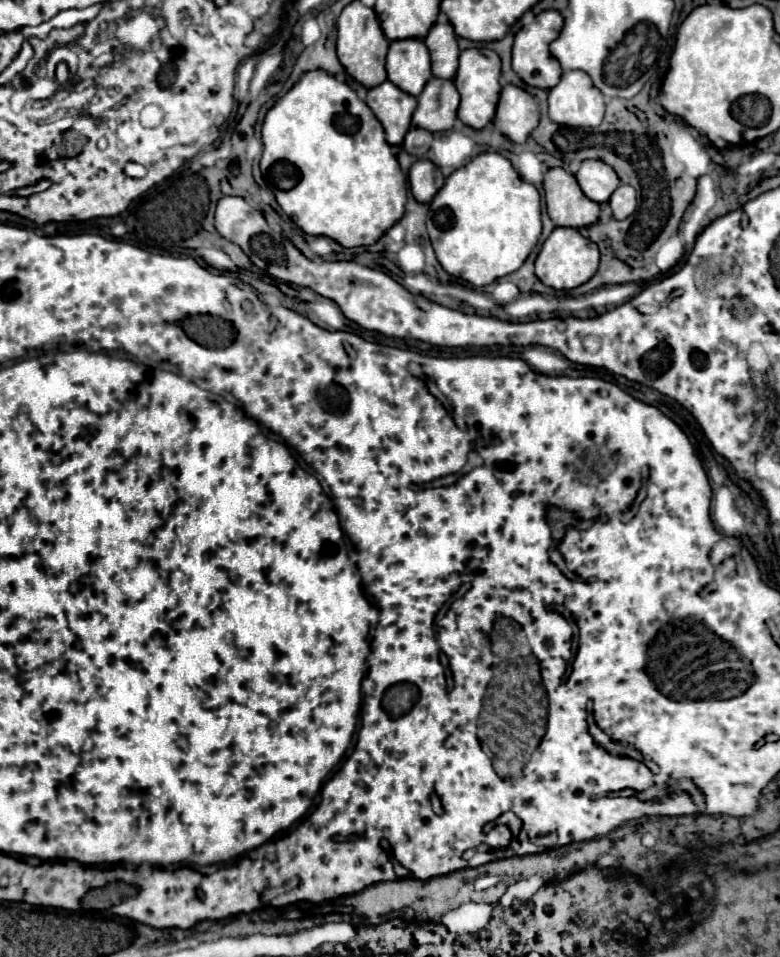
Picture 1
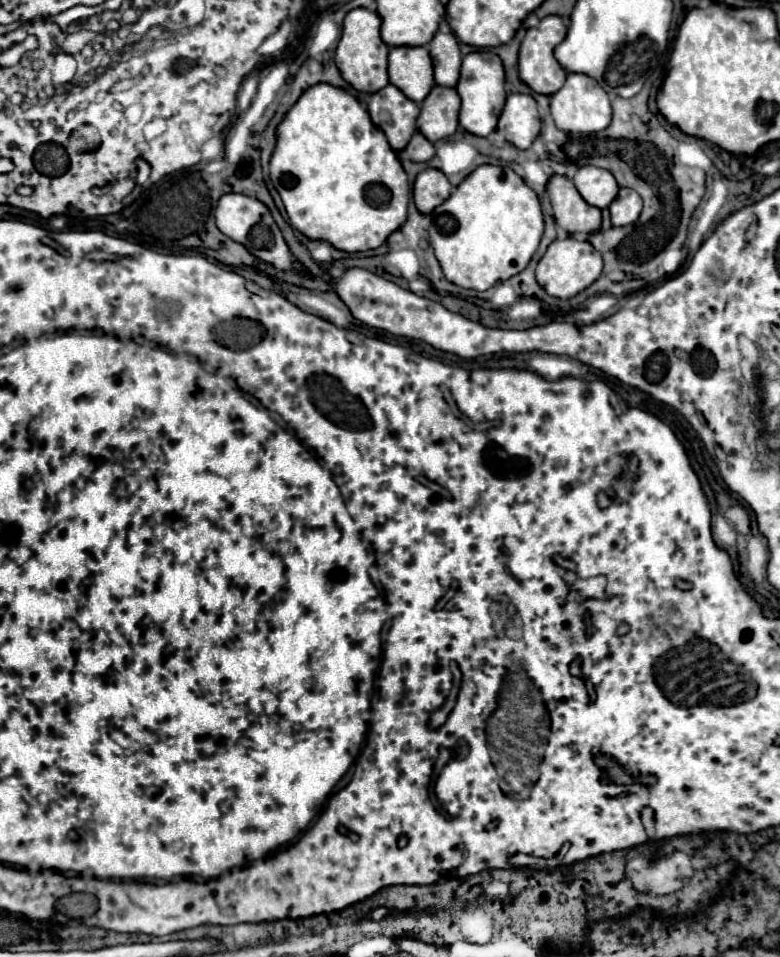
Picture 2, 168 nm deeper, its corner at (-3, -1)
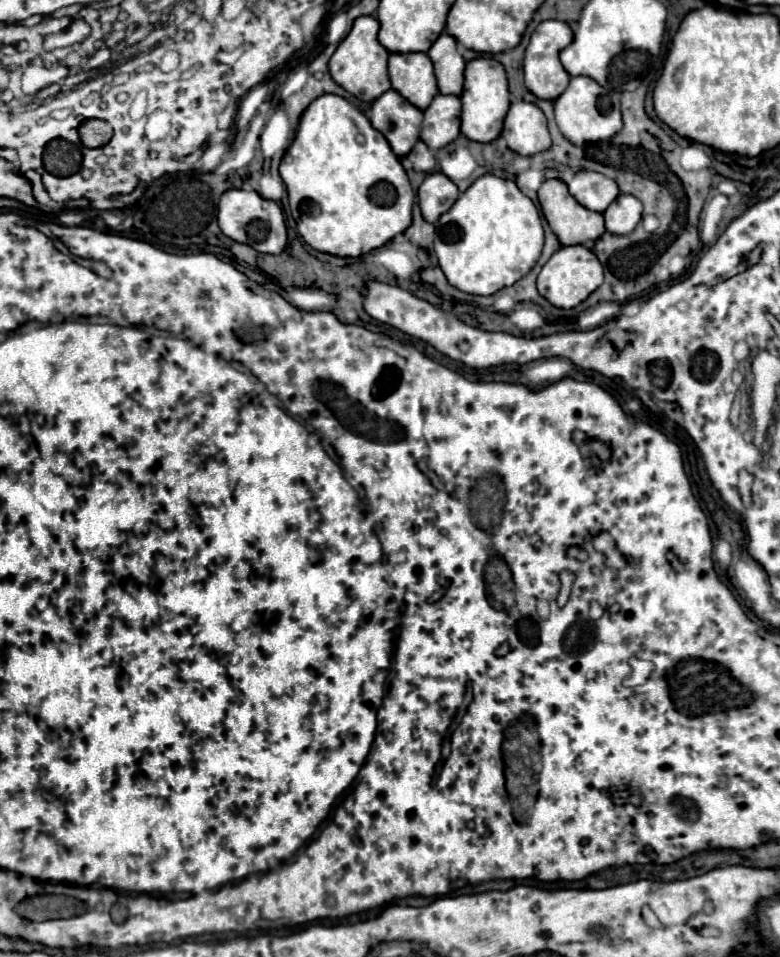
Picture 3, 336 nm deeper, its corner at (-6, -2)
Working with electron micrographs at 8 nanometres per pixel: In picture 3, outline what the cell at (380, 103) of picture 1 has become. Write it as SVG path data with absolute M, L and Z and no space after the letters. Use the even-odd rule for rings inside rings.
M387 90L371 104L369 120L371 126L387 138L393 152L401 158L409 154L419 140L423 112L411 106L399 92Z

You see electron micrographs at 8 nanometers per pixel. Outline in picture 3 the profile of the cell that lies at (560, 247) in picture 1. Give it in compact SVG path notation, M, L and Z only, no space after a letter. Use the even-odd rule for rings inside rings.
M563 246L559 248L549 262L543 266L537 278L537 290L543 298L547 298L557 308L575 308L581 304L591 292L595 292L603 284L603 266L597 256L585 246Z

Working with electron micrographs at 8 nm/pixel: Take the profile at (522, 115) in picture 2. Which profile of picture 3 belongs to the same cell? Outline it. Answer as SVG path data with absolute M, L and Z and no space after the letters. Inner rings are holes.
M531 102L511 104L501 136L507 140L507 146L521 156L533 156L551 146L547 118Z

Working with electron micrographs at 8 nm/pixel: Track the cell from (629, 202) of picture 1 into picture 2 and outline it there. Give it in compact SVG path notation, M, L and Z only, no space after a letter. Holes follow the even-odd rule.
M620 189L618 197L612 201L608 209L612 225L630 225L638 219L642 211L642 197L634 189Z

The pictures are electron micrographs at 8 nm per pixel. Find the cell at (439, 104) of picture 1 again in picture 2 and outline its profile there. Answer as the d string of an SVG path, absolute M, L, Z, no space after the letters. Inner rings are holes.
M436 85L422 101L418 131L432 143L442 137L448 137L458 127L458 111L460 111L460 97L456 89Z

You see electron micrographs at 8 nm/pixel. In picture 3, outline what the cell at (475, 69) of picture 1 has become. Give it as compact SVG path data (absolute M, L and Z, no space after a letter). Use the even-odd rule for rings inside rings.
M475 58L467 62L465 68L465 86L463 86L463 114L461 114L461 132L473 142L491 142L503 130L503 120L509 110L509 88L505 68L493 58Z

